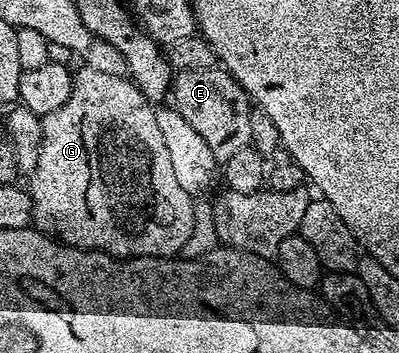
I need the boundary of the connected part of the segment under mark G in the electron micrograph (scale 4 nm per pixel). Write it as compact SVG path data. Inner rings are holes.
M84 73L81 77L77 76L72 83L70 99L66 99L66 103L62 103L62 107L58 107L58 111L47 113L42 118L38 163L36 164L36 169L30 174L30 181L32 181L30 198L34 225L41 234L47 235L53 242L61 241L62 244L69 245L72 249L93 249L94 252L105 253L108 257L172 259L183 250L184 244L188 242L188 236L192 234L194 224L194 218L192 218L193 202L188 195L178 188L170 189L170 192L166 194L162 191L155 176L159 167L162 167L162 153L158 148L156 129L152 126L152 113L147 109L149 106L142 100L139 89L132 84L131 80L123 80L118 81L106 73Z

